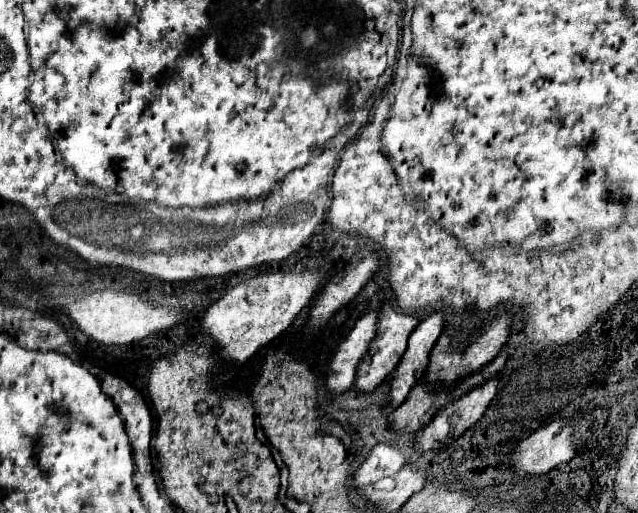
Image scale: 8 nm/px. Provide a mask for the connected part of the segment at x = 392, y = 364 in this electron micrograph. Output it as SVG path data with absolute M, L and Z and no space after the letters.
M390 308L380 310L380 322L378 322L378 334L374 338L374 344L370 344L370 354L362 360L362 366L358 366L358 376L356 376L356 388L358 392L370 392L376 386L382 384L382 380L396 368L400 362L404 350L406 350L406 340L412 334L412 330L418 326L418 318L410 314L400 314Z

